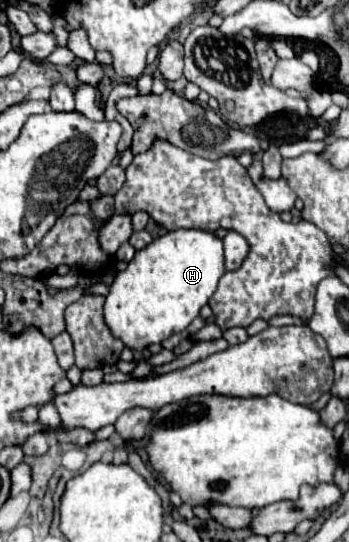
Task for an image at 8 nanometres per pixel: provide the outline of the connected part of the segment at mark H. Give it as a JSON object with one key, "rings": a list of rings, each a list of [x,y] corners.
{"rings":[[[201,229],[169,231],[137,251],[127,269],[115,275],[105,297],[103,319],[111,335],[121,339],[125,347],[143,351],[187,329],[215,293],[223,273],[221,239]]]}

